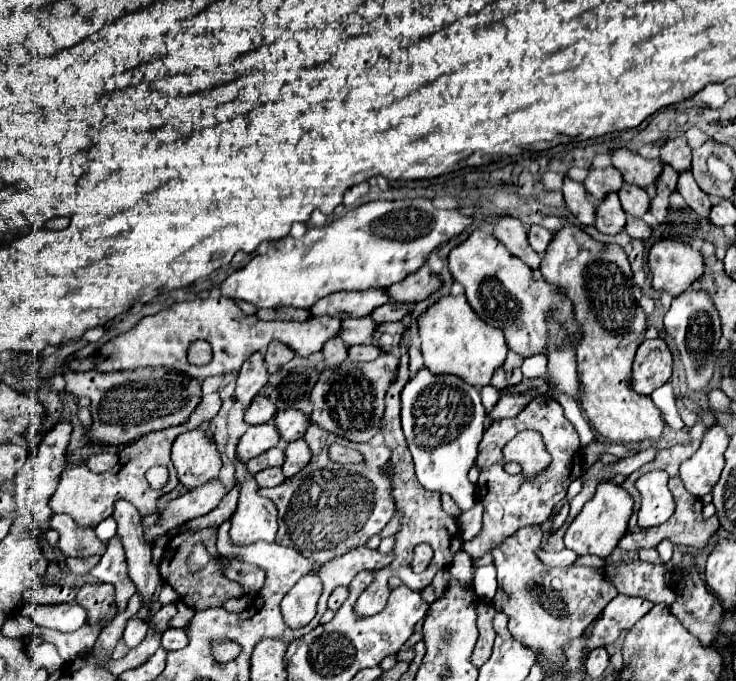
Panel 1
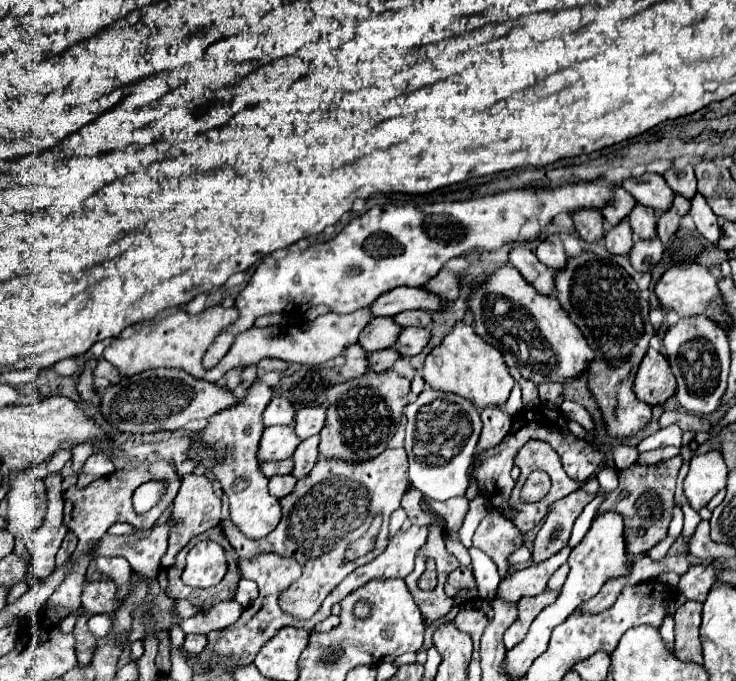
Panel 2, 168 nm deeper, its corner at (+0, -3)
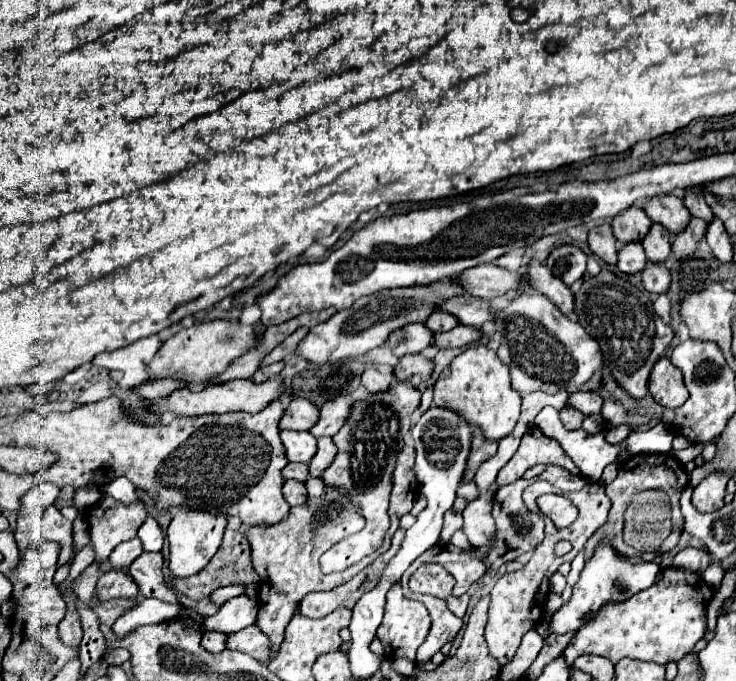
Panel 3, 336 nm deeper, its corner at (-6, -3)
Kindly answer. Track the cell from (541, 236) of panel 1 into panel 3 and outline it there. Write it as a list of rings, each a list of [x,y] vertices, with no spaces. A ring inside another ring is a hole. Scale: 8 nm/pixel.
[[[560,245],[548,255],[546,265],[566,285],[572,285],[586,273],[586,253],[574,245]]]

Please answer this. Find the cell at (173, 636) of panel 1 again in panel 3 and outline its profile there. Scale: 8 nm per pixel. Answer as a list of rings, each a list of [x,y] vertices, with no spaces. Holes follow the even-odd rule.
[[[206,631],[200,639],[200,645],[210,651],[210,653],[218,653],[226,649],[226,635],[224,633],[216,633],[216,631]]]

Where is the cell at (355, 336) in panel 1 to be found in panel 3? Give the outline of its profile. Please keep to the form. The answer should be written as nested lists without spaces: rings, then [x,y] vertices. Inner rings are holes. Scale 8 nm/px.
[[[410,323],[404,327],[404,339],[400,343],[400,349],[404,349],[404,355],[408,353],[420,353],[424,347],[430,345],[432,331],[424,323]]]

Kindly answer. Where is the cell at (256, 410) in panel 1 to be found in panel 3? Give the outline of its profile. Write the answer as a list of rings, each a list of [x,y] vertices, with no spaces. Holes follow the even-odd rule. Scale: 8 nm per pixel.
[[[294,397],[280,417],[280,429],[294,429],[294,431],[308,431],[318,421],[318,409],[308,399]]]

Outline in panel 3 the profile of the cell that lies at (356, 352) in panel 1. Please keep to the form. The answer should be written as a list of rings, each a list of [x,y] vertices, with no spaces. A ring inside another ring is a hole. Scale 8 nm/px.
[[[404,355],[398,359],[398,365],[394,367],[394,377],[396,381],[410,379],[414,373],[420,373],[424,379],[430,377],[432,373],[432,361],[428,361],[424,355]]]

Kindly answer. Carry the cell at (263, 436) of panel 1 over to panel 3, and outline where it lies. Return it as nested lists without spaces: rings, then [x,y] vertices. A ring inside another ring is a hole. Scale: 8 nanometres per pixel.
[[[280,431],[288,461],[308,463],[316,451],[316,439],[308,431]]]

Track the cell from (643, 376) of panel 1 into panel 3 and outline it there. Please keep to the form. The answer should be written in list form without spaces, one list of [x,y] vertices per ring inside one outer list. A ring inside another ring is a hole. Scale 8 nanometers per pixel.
[[[660,357],[648,379],[650,395],[662,407],[676,409],[688,399],[688,391],[682,381],[682,371],[672,365],[668,357]]]

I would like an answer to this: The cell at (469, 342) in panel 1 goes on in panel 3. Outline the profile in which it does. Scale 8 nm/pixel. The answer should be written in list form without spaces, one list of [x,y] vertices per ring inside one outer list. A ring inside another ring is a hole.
[[[480,343],[468,345],[458,357],[452,359],[450,369],[444,371],[434,383],[434,403],[448,407],[468,419],[468,423],[480,427],[490,441],[498,441],[508,435],[520,415],[520,395],[510,385],[508,367],[498,355]]]

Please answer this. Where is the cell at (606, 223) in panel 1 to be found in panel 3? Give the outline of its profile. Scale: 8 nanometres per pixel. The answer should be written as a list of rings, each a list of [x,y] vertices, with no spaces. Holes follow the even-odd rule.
[[[630,241],[618,251],[618,271],[622,273],[638,273],[646,265],[646,255],[640,241]]]

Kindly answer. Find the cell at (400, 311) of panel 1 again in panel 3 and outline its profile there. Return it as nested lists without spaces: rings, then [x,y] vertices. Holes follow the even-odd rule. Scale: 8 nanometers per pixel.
[[[434,311],[426,321],[424,325],[430,329],[430,331],[450,331],[458,325],[458,319],[454,319],[454,315],[450,313],[444,313],[444,311]]]

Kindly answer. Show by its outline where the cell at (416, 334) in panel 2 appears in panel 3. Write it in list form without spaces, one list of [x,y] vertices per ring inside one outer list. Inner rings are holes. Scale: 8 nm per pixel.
[[[458,325],[450,331],[440,331],[434,333],[432,337],[432,347],[434,349],[442,349],[442,347],[464,347],[468,343],[474,343],[480,339],[480,331],[466,327],[466,325]]]

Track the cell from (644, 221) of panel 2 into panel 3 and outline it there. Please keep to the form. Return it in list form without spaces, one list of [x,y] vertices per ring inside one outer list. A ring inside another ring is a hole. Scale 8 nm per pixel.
[[[652,223],[650,231],[642,239],[642,245],[648,261],[662,263],[670,255],[670,233],[660,223]]]

